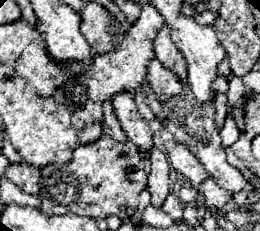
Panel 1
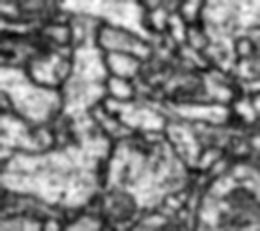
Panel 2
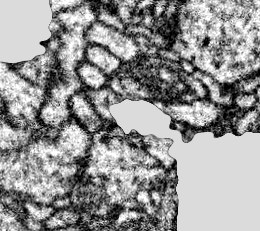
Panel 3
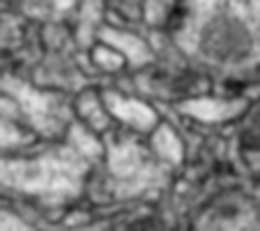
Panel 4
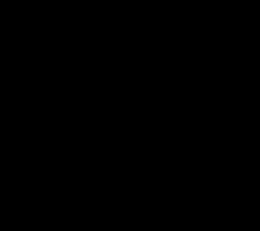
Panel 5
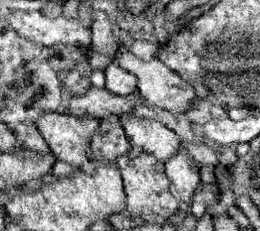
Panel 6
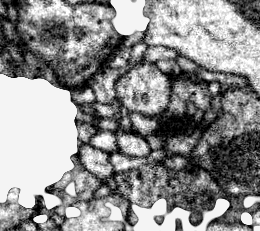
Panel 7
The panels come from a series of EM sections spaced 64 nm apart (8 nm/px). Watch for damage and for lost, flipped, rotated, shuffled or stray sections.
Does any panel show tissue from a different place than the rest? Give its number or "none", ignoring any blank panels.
7

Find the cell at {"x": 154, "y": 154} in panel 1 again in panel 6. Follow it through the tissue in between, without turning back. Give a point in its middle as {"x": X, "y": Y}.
{"x": 181, "y": 172}

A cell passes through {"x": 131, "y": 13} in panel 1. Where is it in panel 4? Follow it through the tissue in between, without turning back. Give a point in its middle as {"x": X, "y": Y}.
{"x": 54, "y": 34}

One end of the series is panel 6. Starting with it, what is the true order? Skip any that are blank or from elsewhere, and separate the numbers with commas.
6, 4, 3, 2, 1

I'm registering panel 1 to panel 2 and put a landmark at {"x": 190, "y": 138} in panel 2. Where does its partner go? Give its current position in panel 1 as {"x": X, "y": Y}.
{"x": 164, "y": 182}

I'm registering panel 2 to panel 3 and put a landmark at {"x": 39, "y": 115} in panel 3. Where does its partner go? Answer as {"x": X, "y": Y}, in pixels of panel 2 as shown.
{"x": 62, "y": 125}

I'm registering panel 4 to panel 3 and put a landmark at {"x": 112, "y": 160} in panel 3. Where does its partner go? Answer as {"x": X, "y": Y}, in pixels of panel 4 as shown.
{"x": 120, "y": 157}

